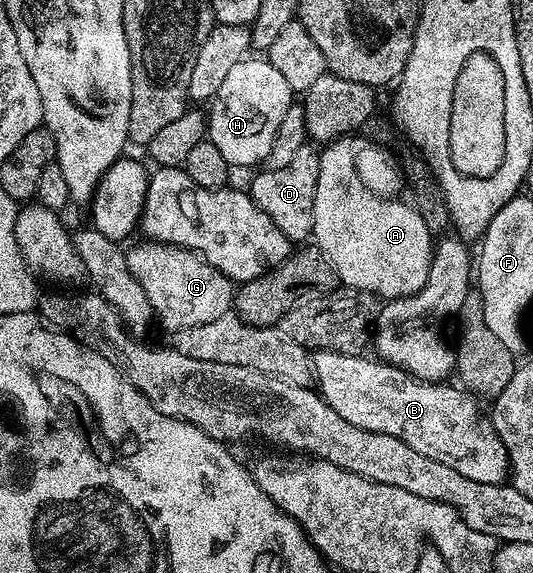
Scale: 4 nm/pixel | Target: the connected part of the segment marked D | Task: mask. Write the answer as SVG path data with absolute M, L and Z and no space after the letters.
M305 144L292 156L292 160L282 168L262 168L248 185L248 193L256 205L284 232L291 243L302 244L314 232L314 193L316 192L316 176L320 172L319 151L313 145Z

